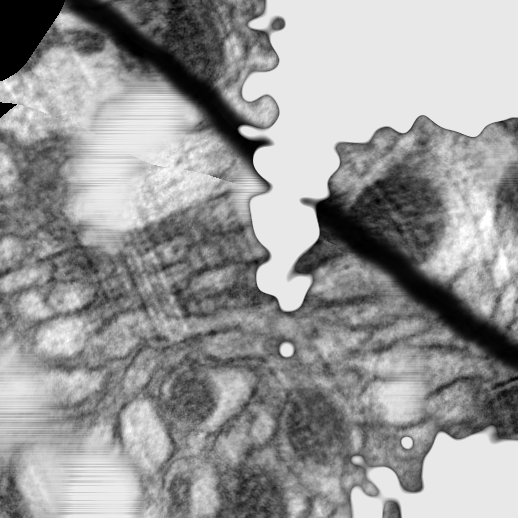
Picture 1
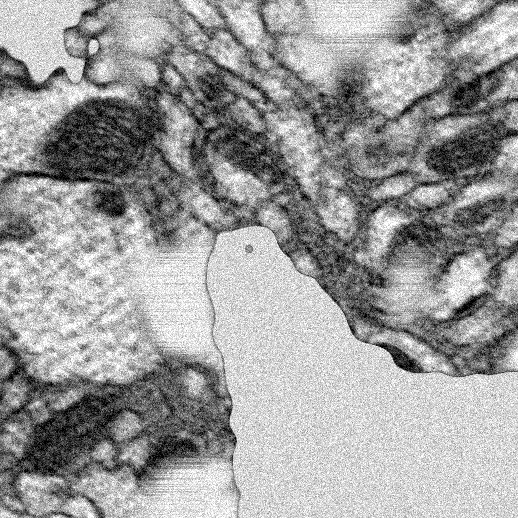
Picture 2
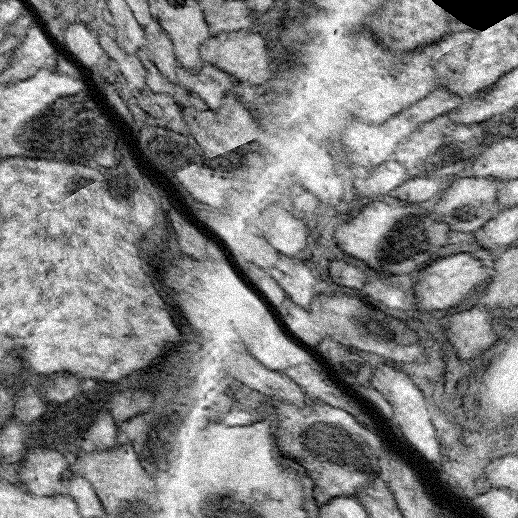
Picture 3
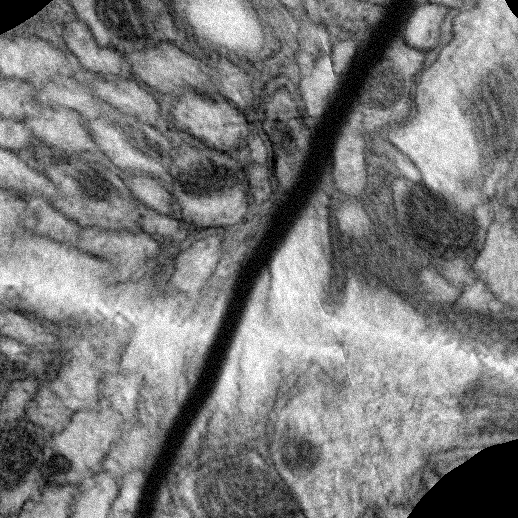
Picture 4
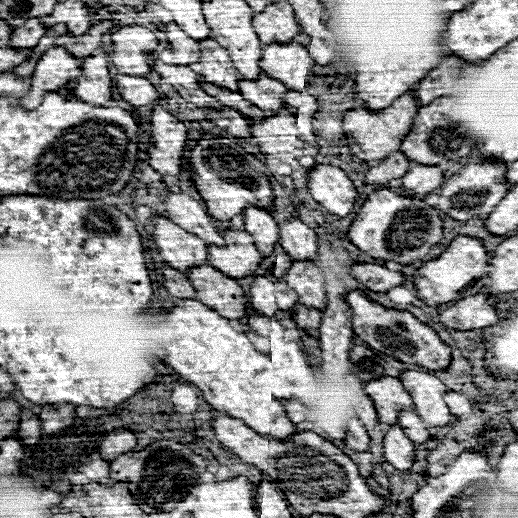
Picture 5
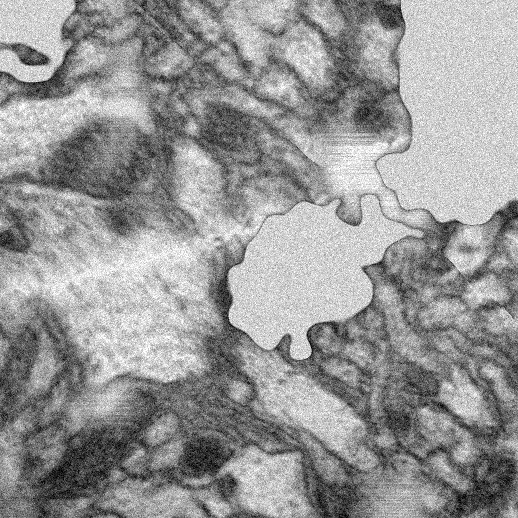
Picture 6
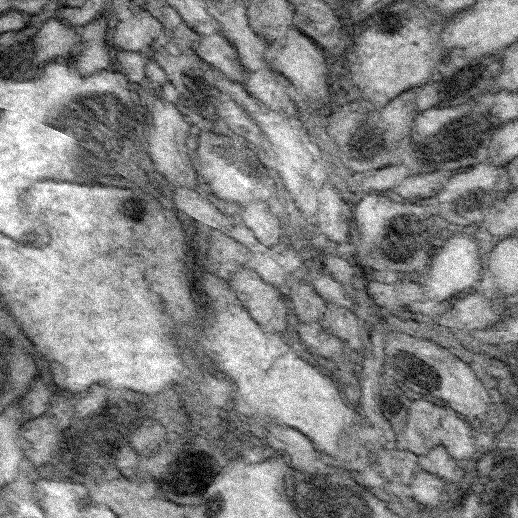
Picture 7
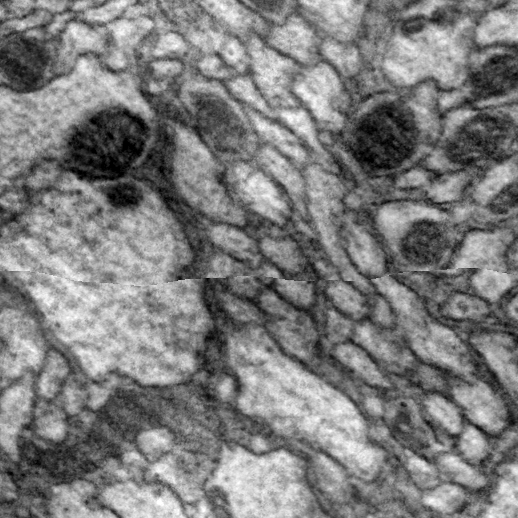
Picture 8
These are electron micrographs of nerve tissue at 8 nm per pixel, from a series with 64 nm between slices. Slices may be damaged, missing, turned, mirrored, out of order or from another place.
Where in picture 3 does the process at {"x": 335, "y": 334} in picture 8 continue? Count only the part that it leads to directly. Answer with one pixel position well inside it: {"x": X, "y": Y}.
{"x": 255, "y": 250}

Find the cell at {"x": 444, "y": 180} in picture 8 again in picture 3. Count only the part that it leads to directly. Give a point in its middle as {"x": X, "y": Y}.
{"x": 415, "y": 190}

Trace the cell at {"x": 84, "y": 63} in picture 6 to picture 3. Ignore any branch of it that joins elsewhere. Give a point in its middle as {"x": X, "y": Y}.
{"x": 37, "y": 52}

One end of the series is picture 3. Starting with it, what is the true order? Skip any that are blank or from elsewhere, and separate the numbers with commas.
3, 4, 5, 2, 7, 6, 1, 8

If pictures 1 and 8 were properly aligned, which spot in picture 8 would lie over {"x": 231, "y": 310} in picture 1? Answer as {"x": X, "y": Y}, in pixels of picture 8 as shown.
{"x": 325, "y": 260}

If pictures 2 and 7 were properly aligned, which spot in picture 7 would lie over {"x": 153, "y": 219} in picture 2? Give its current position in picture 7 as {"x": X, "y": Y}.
{"x": 171, "y": 226}

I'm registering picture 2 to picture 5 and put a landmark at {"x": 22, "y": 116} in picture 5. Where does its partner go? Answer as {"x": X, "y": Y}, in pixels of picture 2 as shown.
{"x": 25, "y": 96}

